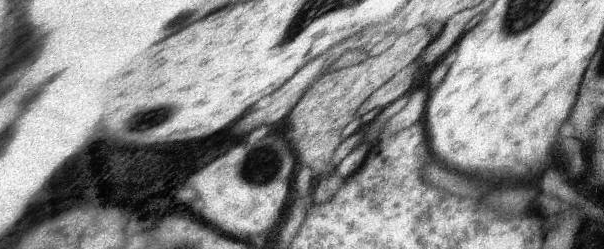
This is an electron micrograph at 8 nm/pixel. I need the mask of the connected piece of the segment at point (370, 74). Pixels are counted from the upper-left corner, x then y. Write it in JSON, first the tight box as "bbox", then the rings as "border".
{"bbox":[286,24,434,173],"border":[[[427,24],[415,27],[410,33],[390,40],[392,45],[384,47],[381,54],[367,58],[359,64],[324,74],[312,85],[288,115],[292,130],[287,133],[286,139],[294,143],[293,151],[296,153],[298,166],[308,166],[318,173],[324,173],[328,169],[328,163],[332,161],[334,151],[342,143],[344,127],[357,117],[361,105],[388,83],[390,78],[398,75],[402,68],[419,60],[424,47],[428,47],[434,39]]]}

